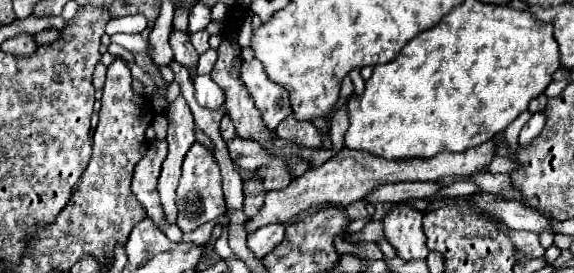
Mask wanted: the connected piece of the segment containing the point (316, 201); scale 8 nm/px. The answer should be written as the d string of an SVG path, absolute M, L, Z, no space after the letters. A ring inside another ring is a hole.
M489 141L489 145L479 145L477 149L469 149L469 153L439 153L437 157L429 161L387 161L373 157L365 151L353 151L353 149L341 149L335 157L325 161L317 169L309 169L305 175L297 177L289 183L289 187L281 191L269 191L265 195L265 203L257 215L247 219L245 231L247 235L257 231L263 225L271 223L289 223L295 215L301 211L307 211L311 207L325 207L325 205L351 205L365 197L371 189L375 189L381 183L399 183L399 181L437 181L441 177L449 175L473 175L477 171L483 171L485 165L495 157L495 143Z

